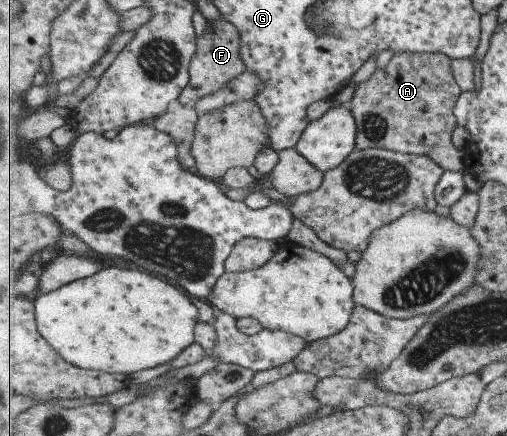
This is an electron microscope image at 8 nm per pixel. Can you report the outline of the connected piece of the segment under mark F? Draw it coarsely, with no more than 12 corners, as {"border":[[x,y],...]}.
{"border":[[223,17],[198,35],[177,105],[229,85],[246,70],[238,28]]}

